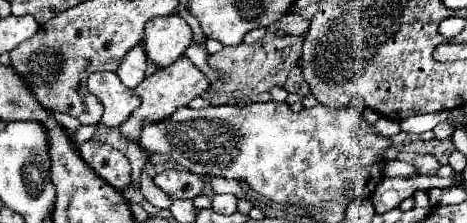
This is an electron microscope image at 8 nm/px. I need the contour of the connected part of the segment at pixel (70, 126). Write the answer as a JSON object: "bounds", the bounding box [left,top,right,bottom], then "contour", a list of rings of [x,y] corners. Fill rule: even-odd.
{"bounds":[51,111,81,133],"contour":[[[51,111],[51,115],[53,115],[53,117],[57,117],[57,121],[63,125],[63,129],[65,129],[65,131],[69,131],[69,133],[75,133],[75,131],[77,131],[77,127],[81,125],[75,117],[63,115],[63,113],[59,113],[59,111]]]}

